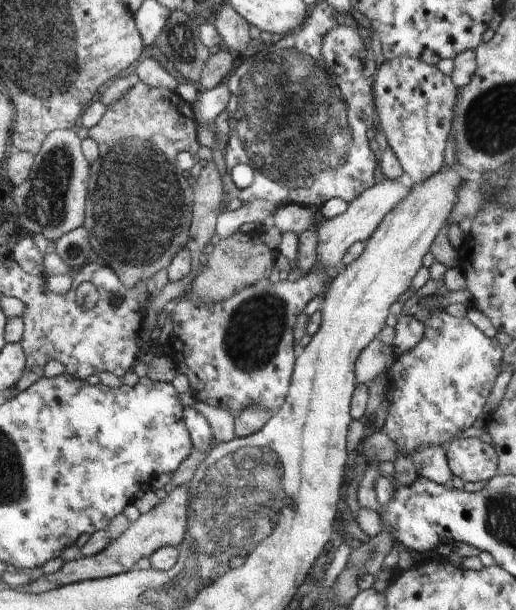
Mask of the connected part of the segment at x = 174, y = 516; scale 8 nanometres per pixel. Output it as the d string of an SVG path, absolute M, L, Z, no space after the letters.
M186 485L174 487L172 490L168 491L166 498L160 499L159 504L154 506L149 512L145 514L140 514L140 516L135 520L130 522L130 526L114 540L110 541L110 544L95 555L84 557L77 560L71 560L64 563L64 565L59 569L59 571L52 574L39 573L34 575L32 581L25 585L25 591L32 594L40 594L61 586L66 586L67 584L74 584L77 582L82 582L83 580L94 580L99 578L106 578L112 575L119 575L131 570L131 567L137 563L137 559L141 557L150 557L155 550L159 548L169 546L178 549L183 549L185 541L187 539L188 531L188 487Z

